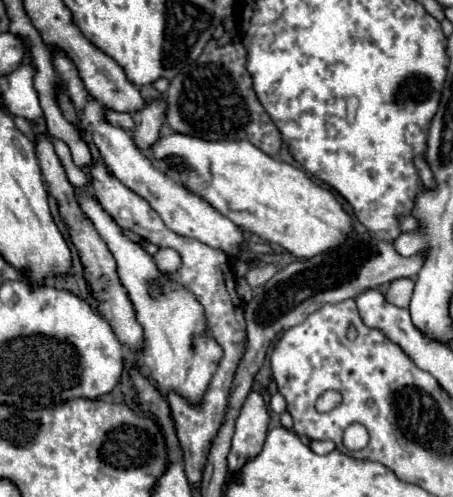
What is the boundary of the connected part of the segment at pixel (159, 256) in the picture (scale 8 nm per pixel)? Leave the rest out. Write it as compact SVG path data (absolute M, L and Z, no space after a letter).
M158 250L152 258L162 272L174 272L180 266L180 256L174 250Z

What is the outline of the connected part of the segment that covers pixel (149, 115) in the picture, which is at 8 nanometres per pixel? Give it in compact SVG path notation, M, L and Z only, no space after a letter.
M158 100L148 104L144 110L132 114L134 120L132 140L140 150L152 148L152 144L156 144L156 140L162 136L162 128L166 124L164 112L166 112L166 104Z

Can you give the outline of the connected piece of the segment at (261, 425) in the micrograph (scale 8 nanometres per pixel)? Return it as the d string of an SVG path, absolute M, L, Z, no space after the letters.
M250 390L236 420L236 432L228 454L228 472L238 472L248 456L256 456L268 434L268 408L258 390Z

